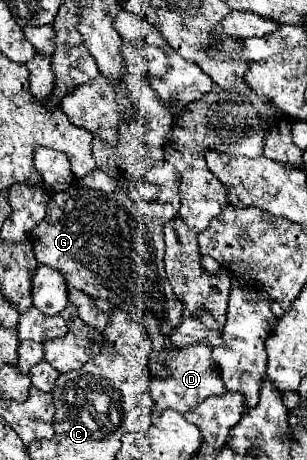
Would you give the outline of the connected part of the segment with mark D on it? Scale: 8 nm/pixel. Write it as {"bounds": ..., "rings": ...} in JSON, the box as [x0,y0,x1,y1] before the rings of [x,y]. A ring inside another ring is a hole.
{"bounds":[150,342,226,414],"rings":[[[206,342],[180,348],[180,352],[172,360],[168,360],[166,366],[168,366],[168,378],[166,380],[152,378],[152,384],[150,384],[152,398],[154,398],[154,410],[152,410],[154,414],[160,414],[166,408],[172,408],[184,414],[186,410],[190,410],[190,406],[196,406],[208,396],[218,396],[226,392],[222,390],[222,380],[218,378],[218,374],[214,374],[212,350],[210,346],[206,346]]]}

